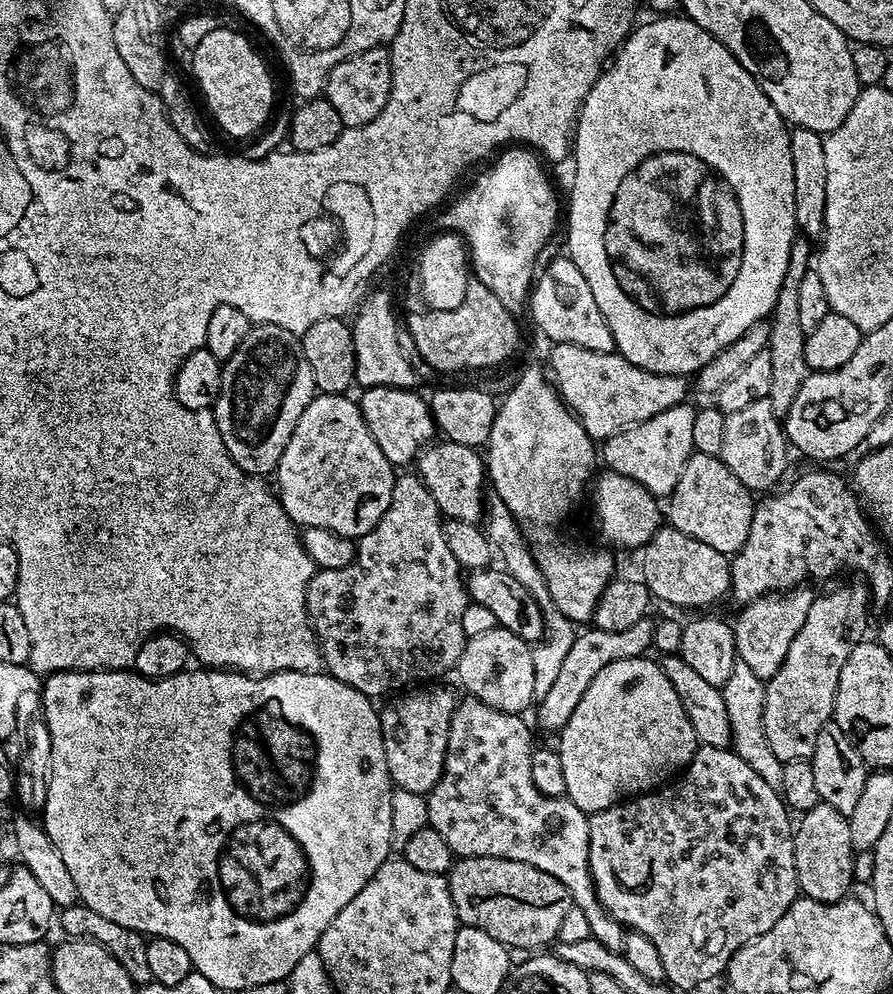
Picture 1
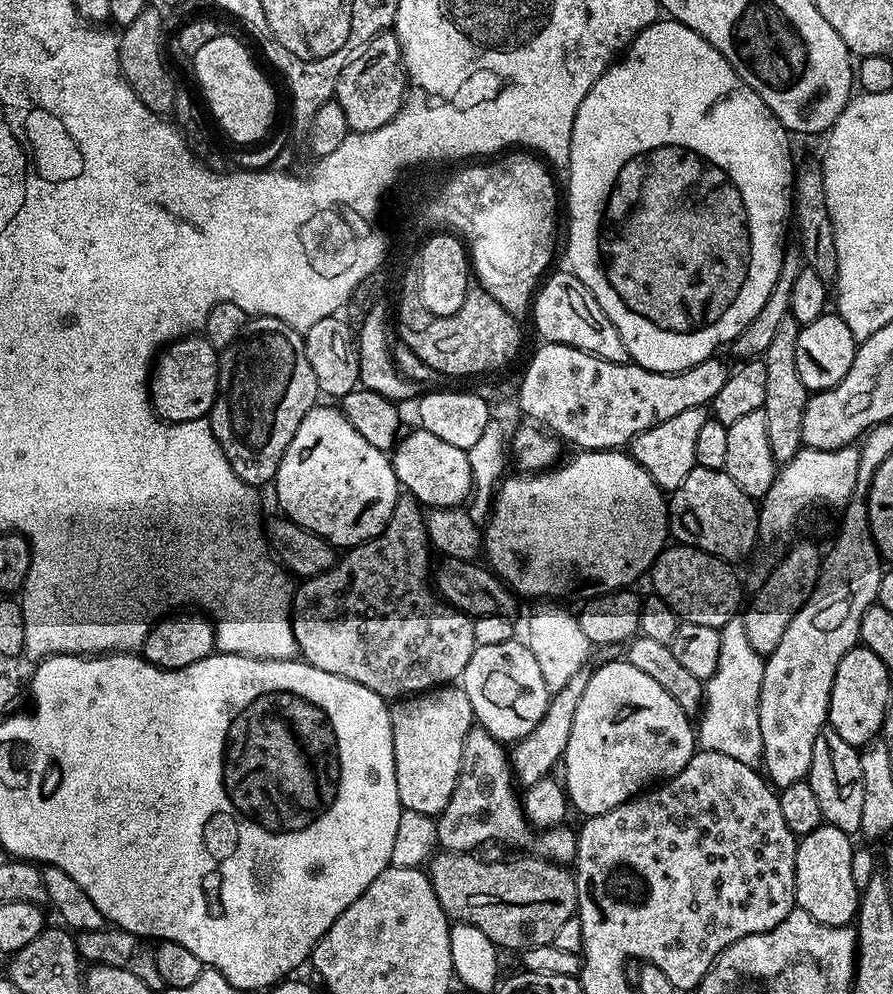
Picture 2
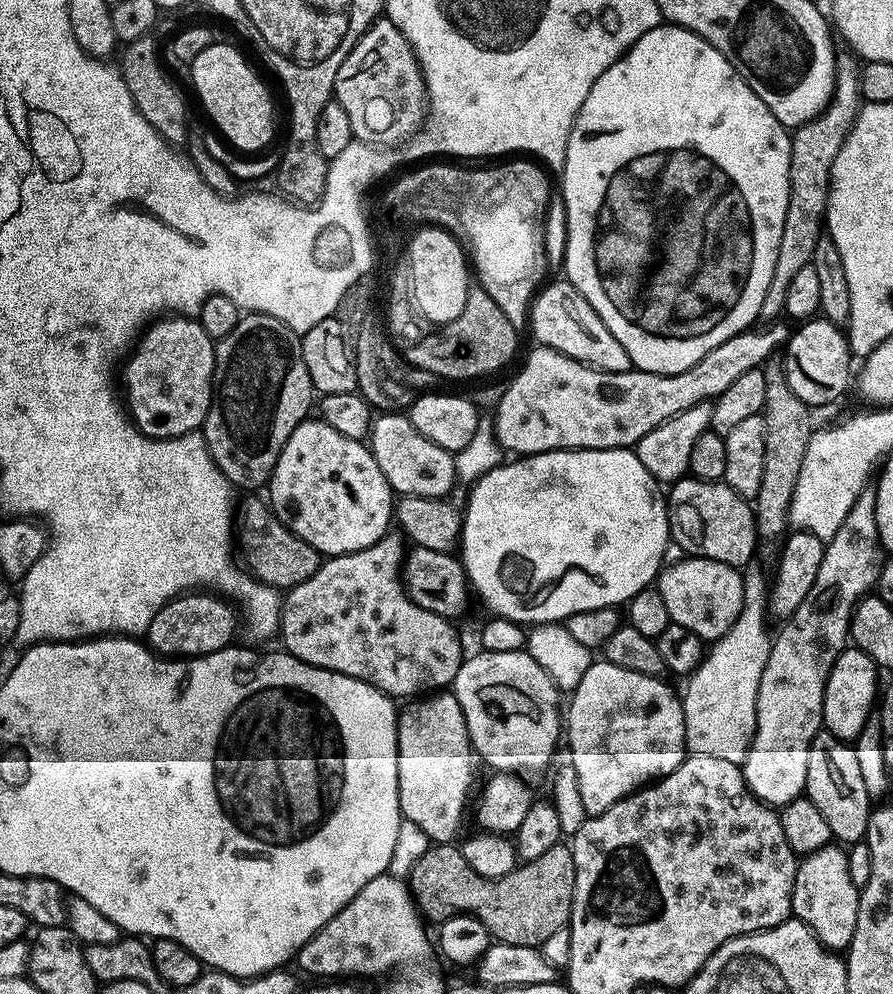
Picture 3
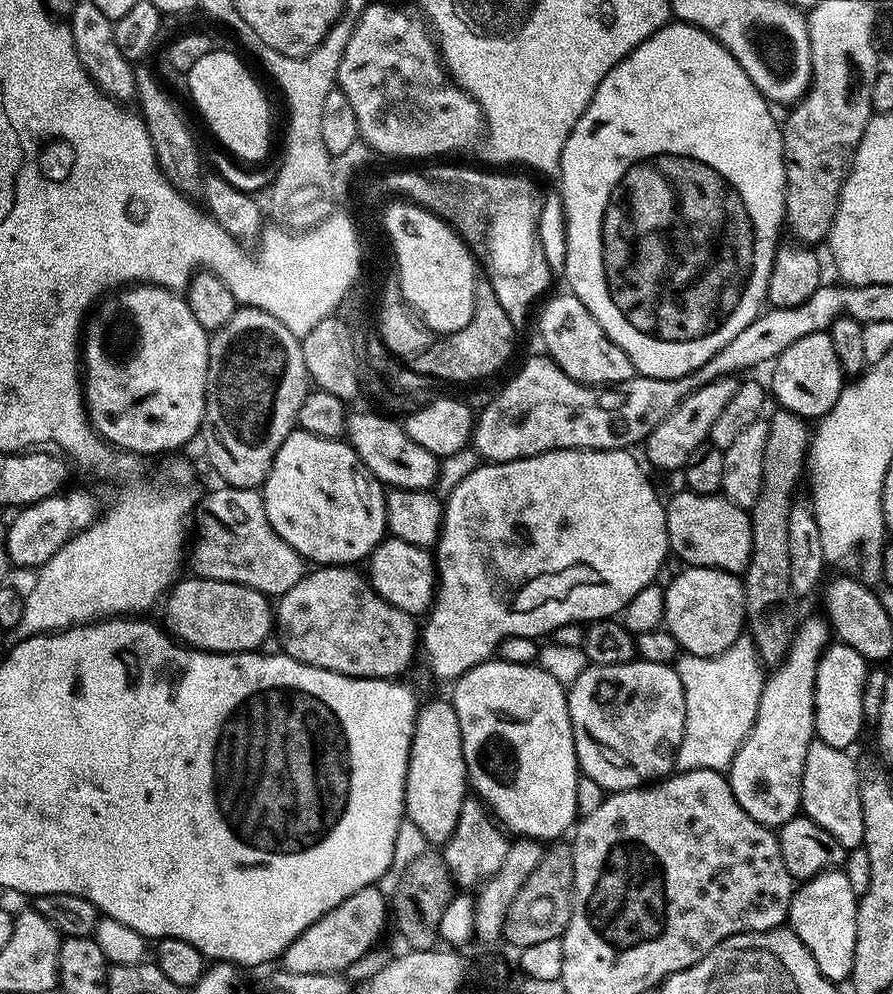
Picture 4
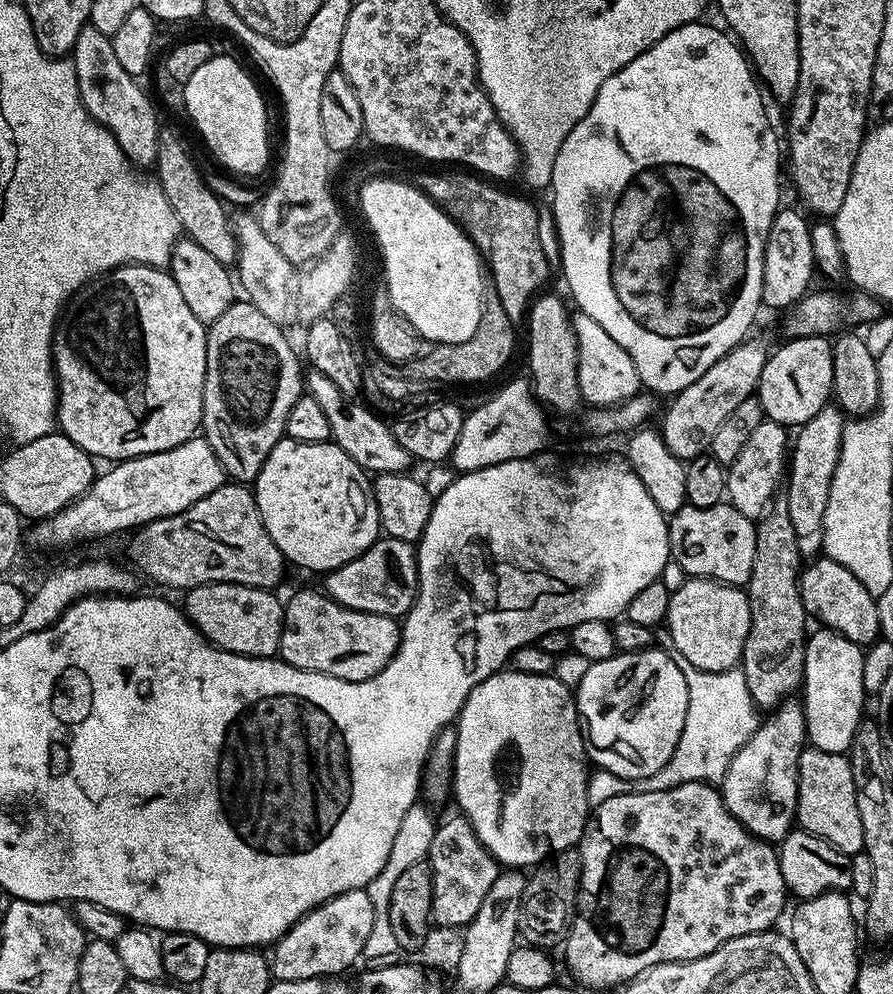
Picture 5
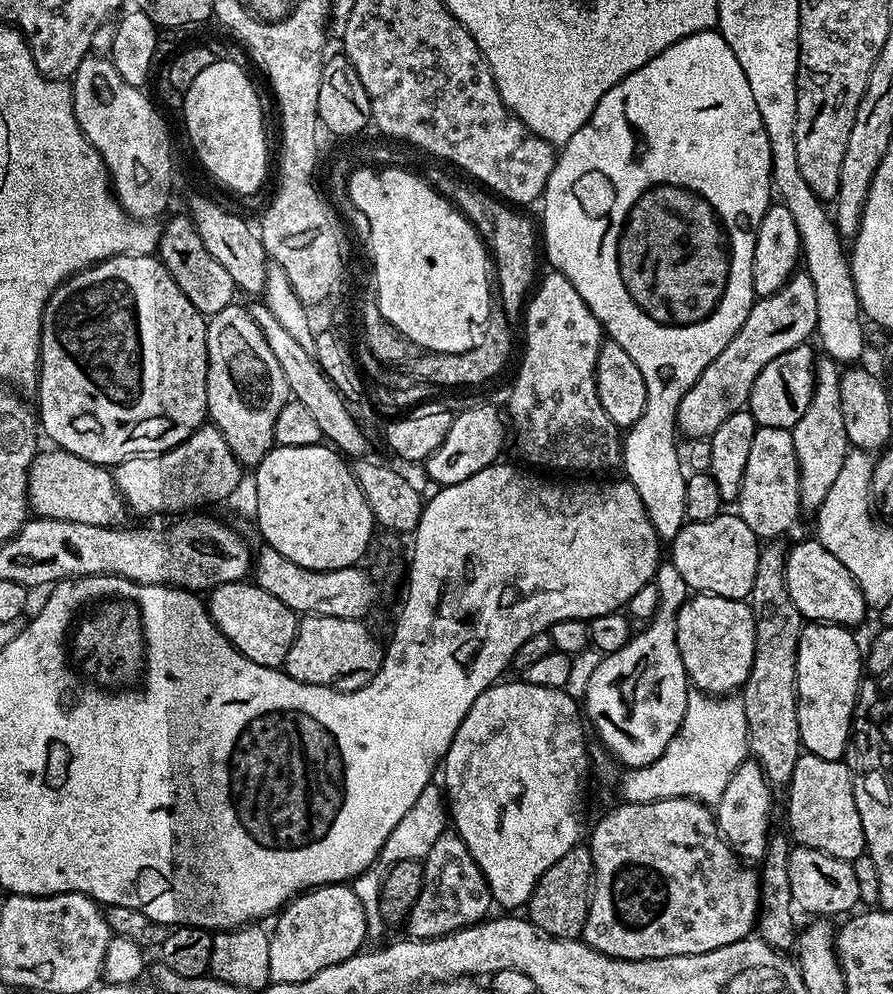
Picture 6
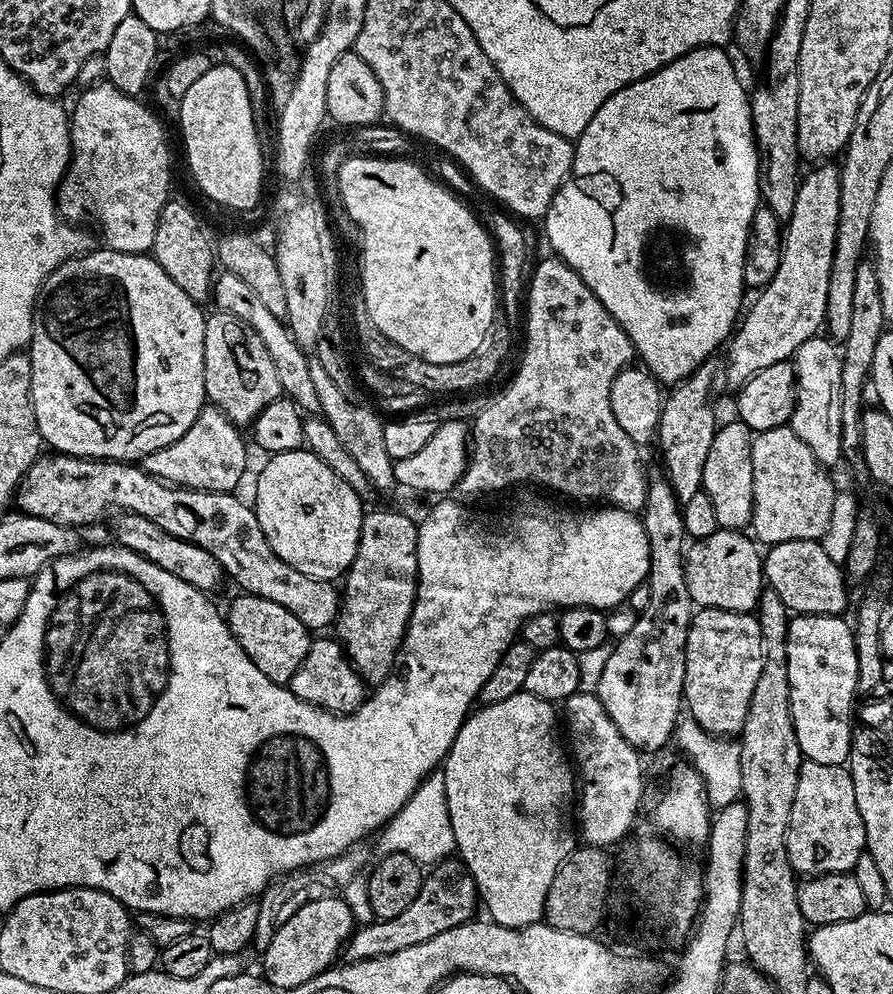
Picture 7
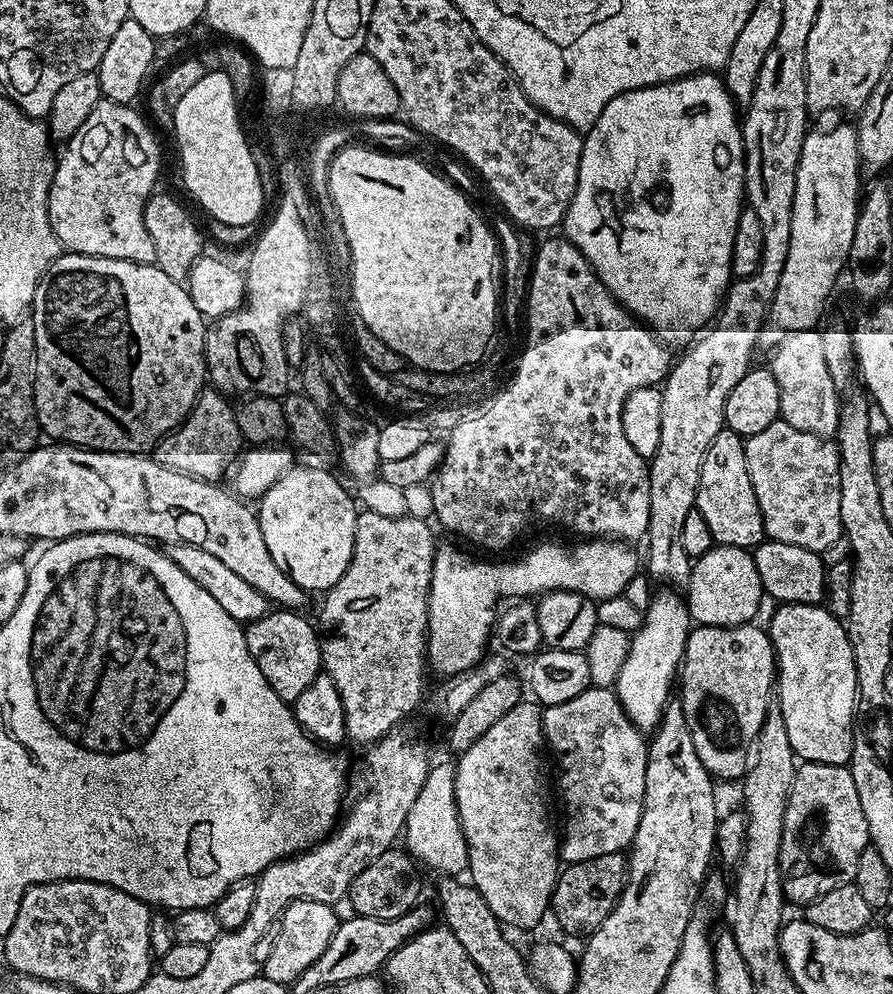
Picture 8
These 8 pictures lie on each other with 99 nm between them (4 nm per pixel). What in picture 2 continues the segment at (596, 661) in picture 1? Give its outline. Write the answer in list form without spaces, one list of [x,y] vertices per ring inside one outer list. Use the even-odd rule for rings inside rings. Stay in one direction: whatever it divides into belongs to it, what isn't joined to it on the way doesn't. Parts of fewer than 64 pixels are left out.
[[[587,671],[574,674],[562,690],[551,693],[548,705],[544,707],[540,721],[533,726],[530,734],[523,736],[521,740],[513,743],[510,748],[510,763],[512,775],[517,785],[529,788],[534,786],[542,777],[549,775],[552,767],[559,765],[564,759],[566,742],[570,742],[570,726],[574,726],[574,714],[578,711],[578,702],[582,702],[582,694],[586,694],[586,682],[589,673]]]

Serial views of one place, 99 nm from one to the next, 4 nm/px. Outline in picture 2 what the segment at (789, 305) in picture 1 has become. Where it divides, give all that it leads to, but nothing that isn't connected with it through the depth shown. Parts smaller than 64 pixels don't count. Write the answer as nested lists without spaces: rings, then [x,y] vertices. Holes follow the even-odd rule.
[[[791,314],[782,318],[778,331],[770,346],[766,346],[762,357],[766,366],[766,402],[763,410],[766,414],[766,434],[770,437],[770,450],[774,454],[777,465],[790,462],[794,454],[803,445],[802,418],[806,410],[810,393],[798,378],[798,334],[801,325],[796,323]]]

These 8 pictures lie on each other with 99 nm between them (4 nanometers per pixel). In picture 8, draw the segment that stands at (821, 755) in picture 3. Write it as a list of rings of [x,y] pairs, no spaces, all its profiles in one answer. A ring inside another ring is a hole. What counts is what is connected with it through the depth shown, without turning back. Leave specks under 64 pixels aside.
[[[801,763],[796,769],[796,777],[790,790],[790,798],[786,802],[786,818],[782,822],[782,850],[780,851],[780,873],[782,874],[782,890],[784,891],[785,901],[792,900],[799,906],[807,906],[814,902],[822,894],[834,890],[838,886],[846,886],[853,883],[858,874],[858,858],[862,855],[862,850],[870,846],[868,838],[868,827],[866,826],[866,814],[862,814],[862,801],[858,799],[858,789],[854,787],[851,767],[842,764],[809,764]]]

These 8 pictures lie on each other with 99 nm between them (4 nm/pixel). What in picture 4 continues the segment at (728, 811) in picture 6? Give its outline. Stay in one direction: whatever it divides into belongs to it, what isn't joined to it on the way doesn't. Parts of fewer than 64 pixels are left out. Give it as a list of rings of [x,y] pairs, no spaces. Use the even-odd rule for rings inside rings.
[[[823,615],[799,621],[786,658],[767,673],[754,726],[726,772],[738,806],[742,806],[754,822],[773,830],[801,811],[802,770],[808,745],[816,736],[814,686],[818,662],[829,643],[830,625]]]

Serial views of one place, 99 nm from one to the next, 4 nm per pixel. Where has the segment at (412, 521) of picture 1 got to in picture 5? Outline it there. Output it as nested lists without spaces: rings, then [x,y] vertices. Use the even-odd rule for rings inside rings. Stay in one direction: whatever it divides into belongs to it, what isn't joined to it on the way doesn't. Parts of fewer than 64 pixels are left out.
[[[304,588],[284,604],[284,625],[279,659],[298,670],[330,674],[346,682],[374,678],[391,660],[400,645],[397,617],[350,610],[330,599],[327,592]]]

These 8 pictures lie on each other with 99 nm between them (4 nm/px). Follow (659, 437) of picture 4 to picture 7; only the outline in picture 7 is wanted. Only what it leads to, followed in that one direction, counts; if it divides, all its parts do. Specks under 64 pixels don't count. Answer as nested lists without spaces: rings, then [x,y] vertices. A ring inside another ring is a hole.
[[[832,162],[813,168],[816,169],[808,177],[805,175],[800,180],[798,198],[794,198],[794,214],[783,229],[778,270],[771,282],[759,289],[757,296],[760,297],[747,305],[738,327],[727,341],[728,384],[733,390],[743,388],[751,376],[766,370],[766,366],[795,357],[798,346],[824,328],[834,238],[838,234],[840,169]]]

